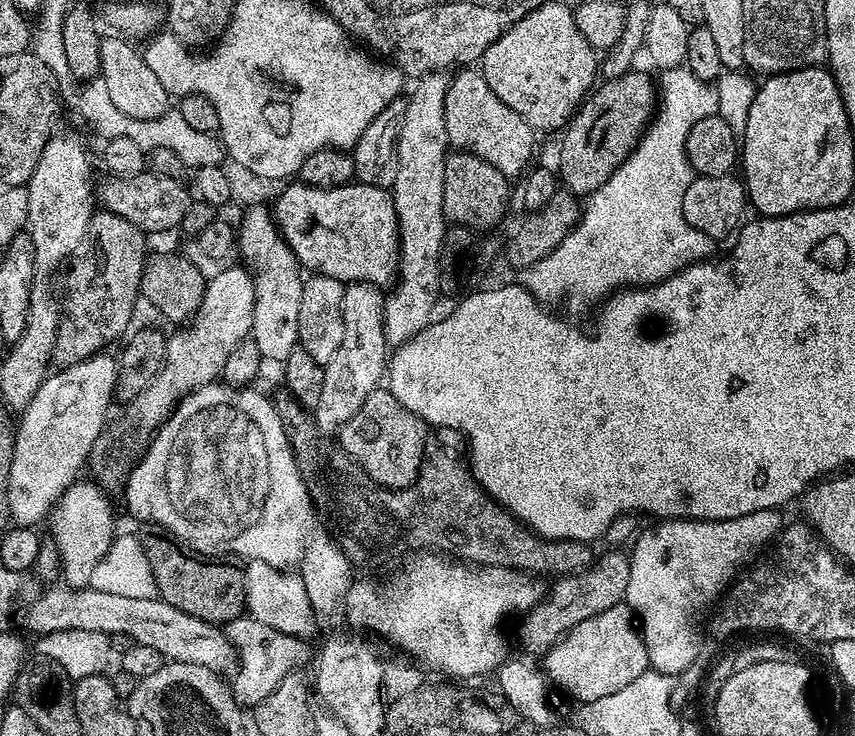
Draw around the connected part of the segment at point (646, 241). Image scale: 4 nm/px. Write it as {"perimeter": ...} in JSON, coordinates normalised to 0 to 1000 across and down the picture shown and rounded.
{"perimeter":[[[804,90],[775,94],[771,103],[770,151],[749,194],[712,245],[682,273],[677,299],[656,332],[607,371],[607,385],[633,413],[650,416],[646,413],[664,406],[696,414],[731,389],[778,380],[840,337],[839,327],[812,313],[798,291],[798,264],[812,243],[800,208],[802,188],[812,166],[839,156],[840,128]]]}

